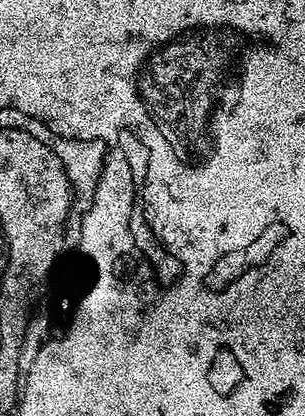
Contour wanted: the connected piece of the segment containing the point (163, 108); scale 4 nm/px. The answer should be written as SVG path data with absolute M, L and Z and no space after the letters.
M190 24L166 40L158 40L134 68L134 96L154 124L154 132L166 140L174 160L182 168L202 168L214 152L214 116L222 112L226 95L240 86L240 79L230 77L230 63L238 51L262 52L262 36L234 28L234 24Z

